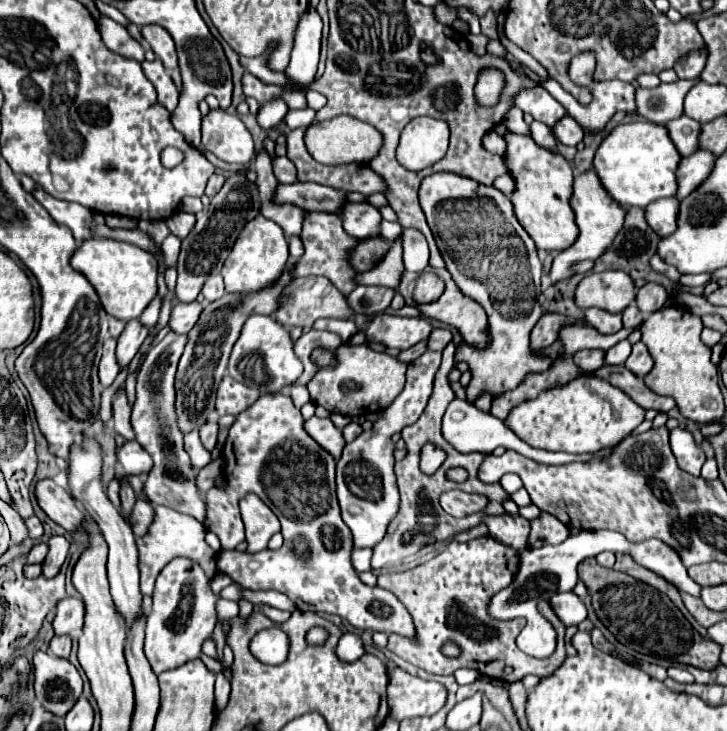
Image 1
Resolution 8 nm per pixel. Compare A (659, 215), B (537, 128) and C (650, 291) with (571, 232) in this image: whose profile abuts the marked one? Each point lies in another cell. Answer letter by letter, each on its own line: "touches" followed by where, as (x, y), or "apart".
A: apart
B: touches (542, 146)
C: apart

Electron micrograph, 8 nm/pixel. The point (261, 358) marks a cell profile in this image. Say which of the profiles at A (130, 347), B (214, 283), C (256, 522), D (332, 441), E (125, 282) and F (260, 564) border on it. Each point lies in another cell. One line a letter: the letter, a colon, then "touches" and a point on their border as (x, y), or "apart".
A: apart
B: apart
C: apart
D: apart
E: apart
F: touches (272, 392)

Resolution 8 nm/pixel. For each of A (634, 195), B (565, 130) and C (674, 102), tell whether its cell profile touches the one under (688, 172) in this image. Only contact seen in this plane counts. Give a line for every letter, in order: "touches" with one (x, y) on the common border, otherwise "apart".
A: touches (676, 177)
B: apart
C: apart

